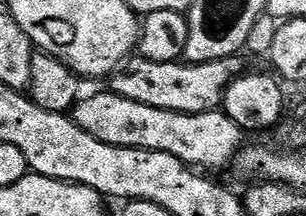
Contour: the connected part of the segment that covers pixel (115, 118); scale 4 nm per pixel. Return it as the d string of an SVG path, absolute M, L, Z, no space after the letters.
M112 92L104 93L82 97L71 111L73 122L83 132L91 132L95 140L103 140L103 144L171 152L171 156L179 156L187 165L206 171L221 170L228 162L230 165L243 146L243 132L220 109L206 114L184 114L151 108L151 104L139 104L139 100L127 100Z

